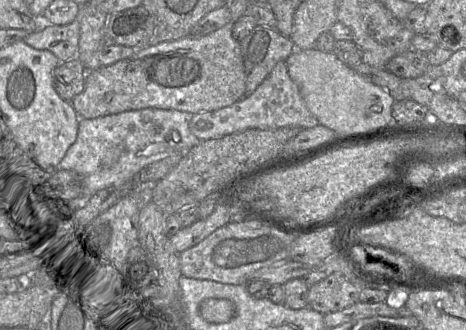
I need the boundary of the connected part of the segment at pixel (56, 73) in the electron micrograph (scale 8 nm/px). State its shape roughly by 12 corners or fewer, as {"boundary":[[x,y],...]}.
{"boundary":[[78,59],[60,62],[53,87],[65,101],[84,90],[86,68]]}

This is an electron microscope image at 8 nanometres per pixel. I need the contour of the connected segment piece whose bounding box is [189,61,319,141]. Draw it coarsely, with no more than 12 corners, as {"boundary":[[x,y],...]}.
{"boundary":[[280,61],[252,94],[194,114],[200,141],[317,119]]}

